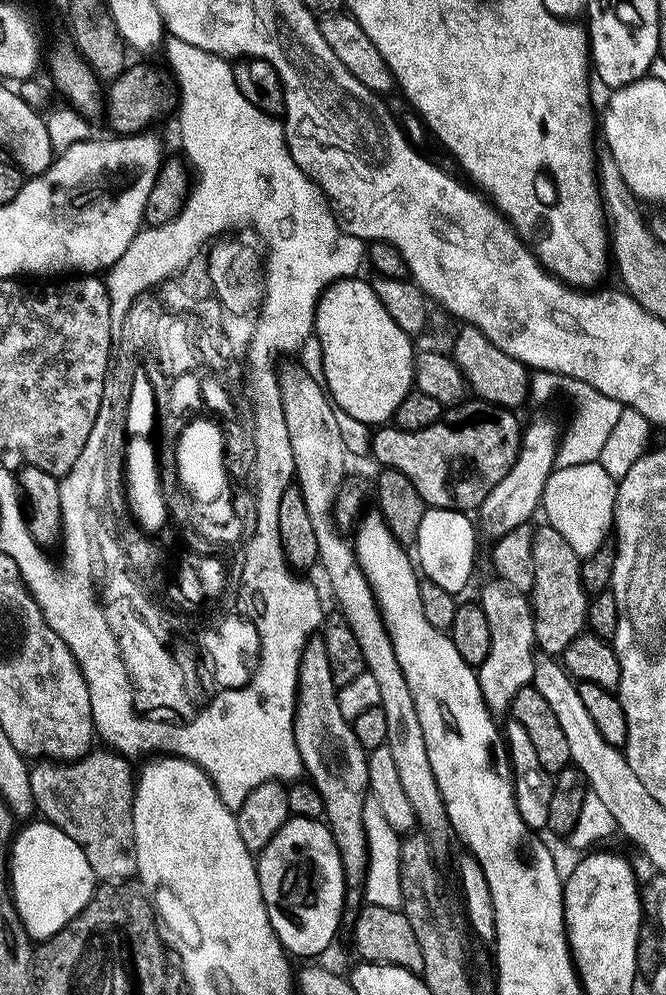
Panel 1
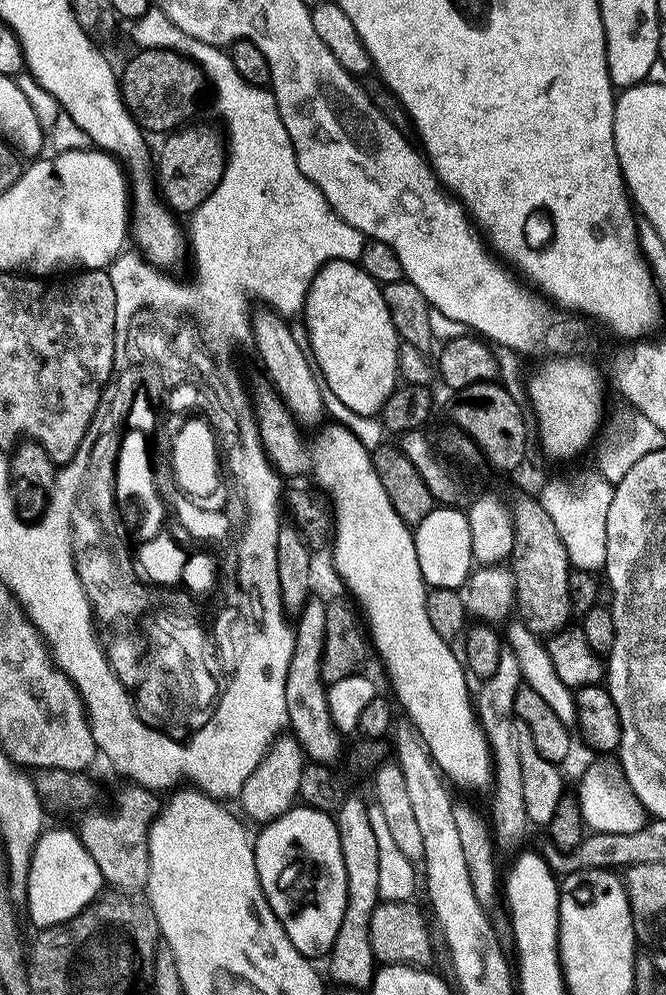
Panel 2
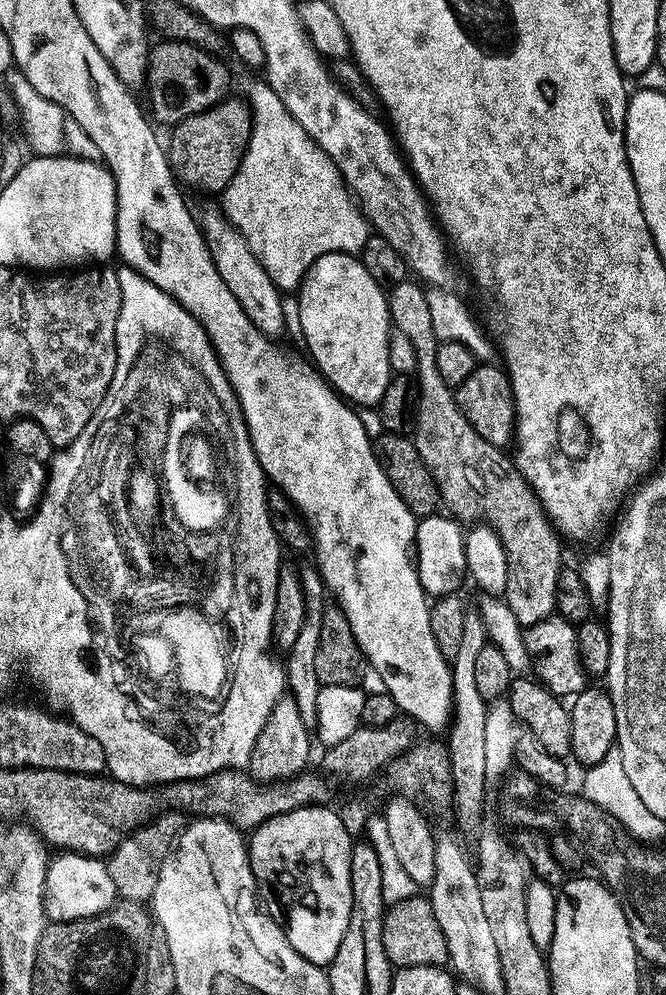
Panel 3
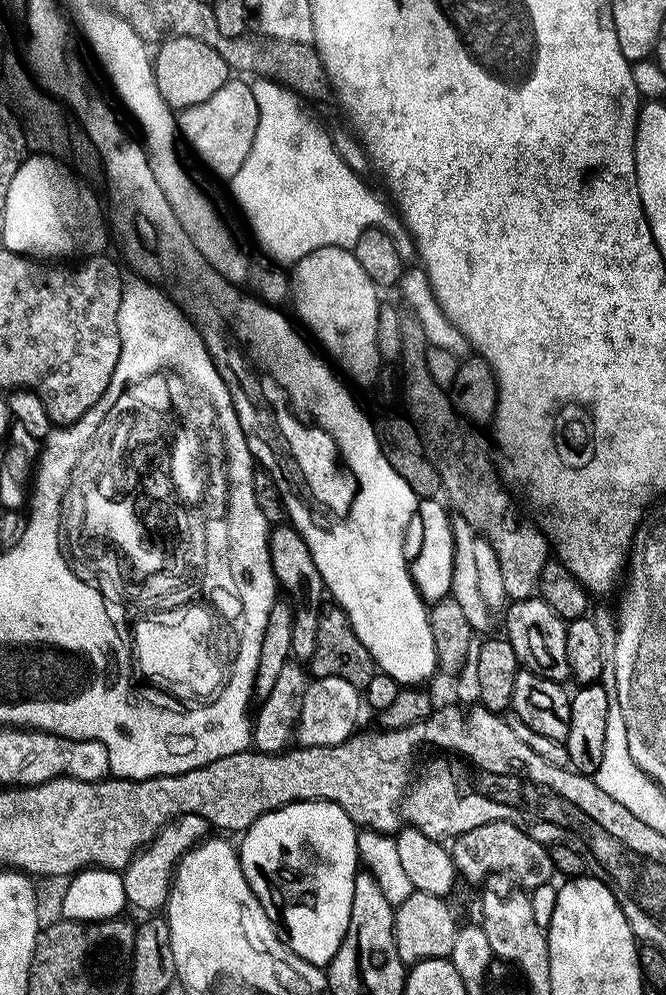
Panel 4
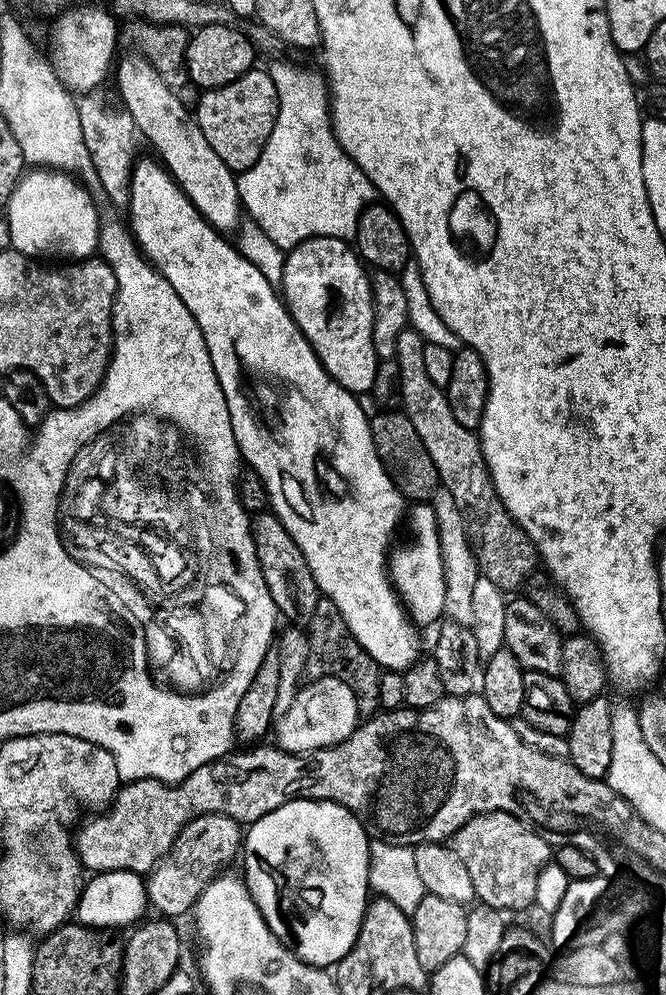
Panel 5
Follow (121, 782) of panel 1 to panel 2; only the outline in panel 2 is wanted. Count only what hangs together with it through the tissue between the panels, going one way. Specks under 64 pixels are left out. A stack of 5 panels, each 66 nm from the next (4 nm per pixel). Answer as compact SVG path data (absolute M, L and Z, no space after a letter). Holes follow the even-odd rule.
M124 786L116 796L117 808L113 812L96 812L92 810L78 827L80 840L86 846L90 858L98 862L102 870L105 885L121 892L139 893L147 889L150 875L150 854L148 853L148 830L150 816L144 811L148 804L144 801L145 793L136 786Z

